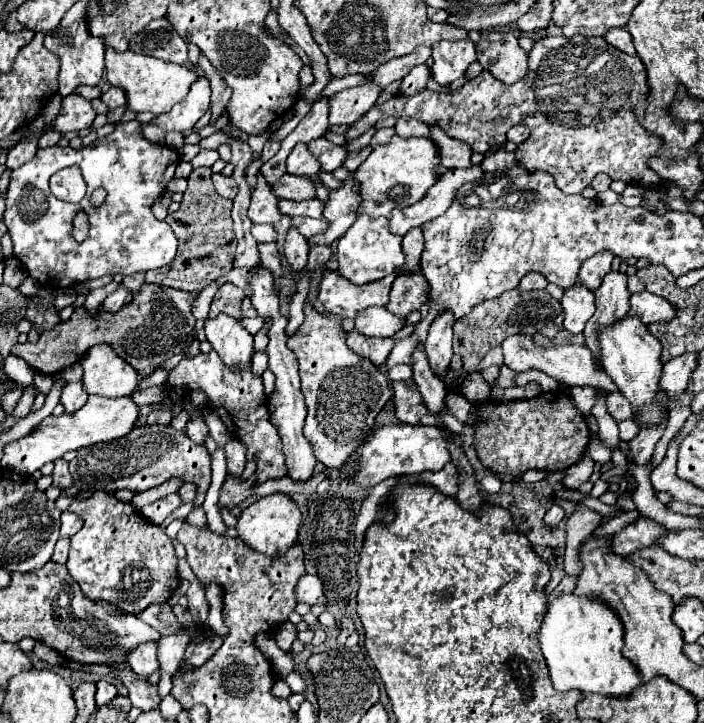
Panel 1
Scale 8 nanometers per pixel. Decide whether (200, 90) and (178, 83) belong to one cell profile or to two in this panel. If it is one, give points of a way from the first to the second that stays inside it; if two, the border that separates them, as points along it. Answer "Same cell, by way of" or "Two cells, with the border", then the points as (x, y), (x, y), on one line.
Two cells, with the border (158, 115), (169, 112), (176, 104), (184, 100), (188, 95), (190, 86), (196, 81), (197, 76)

